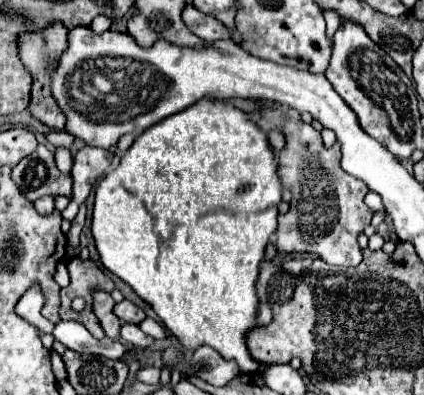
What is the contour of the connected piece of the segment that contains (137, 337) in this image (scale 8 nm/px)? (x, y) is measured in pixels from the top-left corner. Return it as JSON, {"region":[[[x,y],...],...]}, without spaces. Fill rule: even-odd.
{"region":[[[125,323],[125,325],[121,327],[121,339],[127,341],[127,343],[137,345],[137,347],[141,347],[141,349],[151,347],[151,343],[153,343],[153,337],[145,335],[137,325],[129,325],[129,323]]]}

